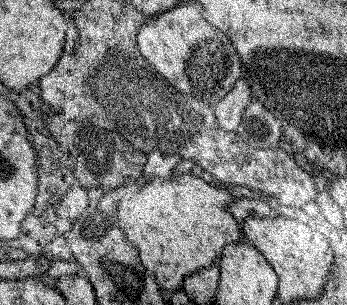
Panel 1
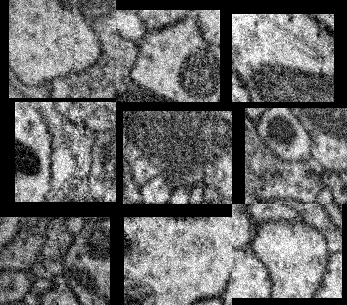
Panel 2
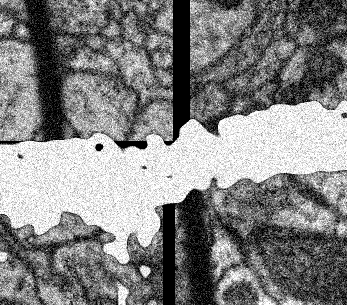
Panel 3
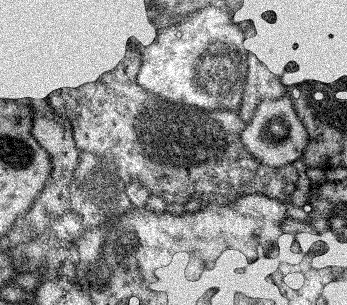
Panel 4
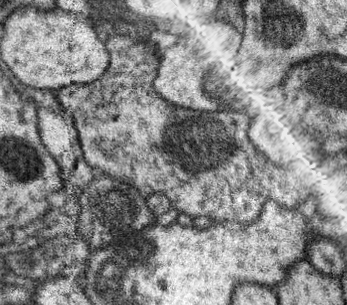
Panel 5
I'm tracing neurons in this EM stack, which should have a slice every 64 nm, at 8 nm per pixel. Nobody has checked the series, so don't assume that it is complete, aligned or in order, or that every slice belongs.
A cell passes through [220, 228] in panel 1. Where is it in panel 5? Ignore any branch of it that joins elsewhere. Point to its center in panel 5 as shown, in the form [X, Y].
[159, 274]

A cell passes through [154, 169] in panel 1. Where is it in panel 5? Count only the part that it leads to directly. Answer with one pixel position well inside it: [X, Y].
[159, 204]

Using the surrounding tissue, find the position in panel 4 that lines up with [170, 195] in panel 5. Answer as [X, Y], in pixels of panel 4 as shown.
[148, 189]

